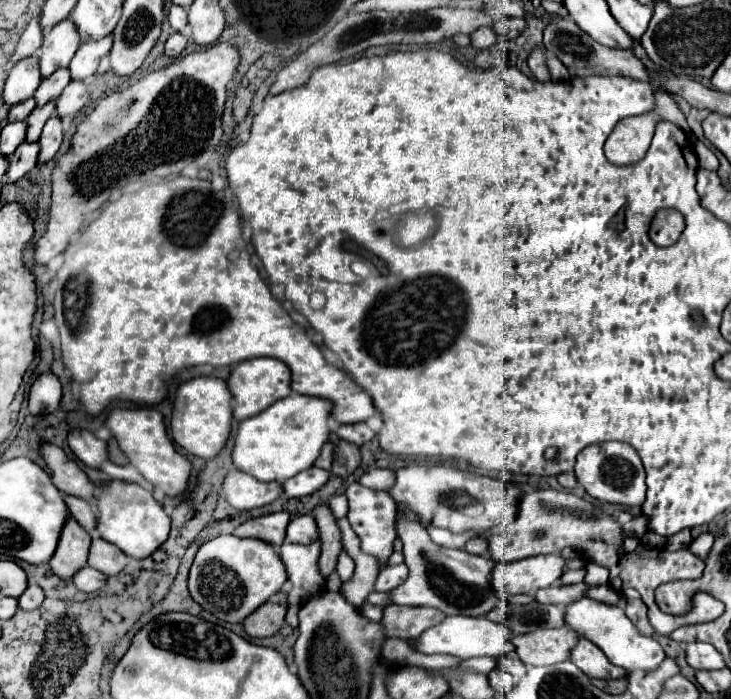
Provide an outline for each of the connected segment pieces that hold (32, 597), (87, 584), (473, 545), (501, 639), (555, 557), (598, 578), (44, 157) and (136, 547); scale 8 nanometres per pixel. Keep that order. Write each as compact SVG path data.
M29 586L25 590L25 594L21 594L21 598L19 598L19 608L35 610L35 608L39 608L43 604L43 600L45 600L43 590L39 586Z
M85 566L83 570L79 570L75 576L73 576L73 584L77 586L77 590L81 592L99 592L107 582L107 576Z
M475 536L475 538L471 538L471 540L465 544L465 548L463 548L463 550L465 550L465 552L469 552L469 554L485 556L485 554L487 554L487 542L485 542L483 538Z
M445 616L443 622L431 626L417 638L417 650L421 654L451 654L461 660L469 660L475 656L501 658L501 654L513 654L515 646L511 642L511 630L499 622L489 620L487 616Z
M539 554L509 564L497 564L493 570L493 586L499 596L535 594L557 582L565 564L559 554Z
M595 562L587 564L587 576L585 582L593 582L593 584L607 584L609 582L609 570L605 566L599 566Z
M51 116L43 128L43 134L39 138L39 146L41 146L41 154L39 154L39 162L49 162L55 158L59 146L63 140L63 126L61 126L61 118Z
M109 482L101 488L101 494L95 500L97 504L97 534L107 542L113 542L131 558L151 556L167 538L171 520L163 508L155 502L153 494L139 484L129 482Z

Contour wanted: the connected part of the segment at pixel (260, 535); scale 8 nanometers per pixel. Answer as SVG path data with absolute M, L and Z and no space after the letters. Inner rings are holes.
M287 512L267 514L267 516L261 516L261 518L247 520L239 528L235 528L233 536L237 536L237 538L257 538L257 540L263 540L267 544L281 546L283 540L285 540L285 530L287 530L289 520L291 520L291 516Z

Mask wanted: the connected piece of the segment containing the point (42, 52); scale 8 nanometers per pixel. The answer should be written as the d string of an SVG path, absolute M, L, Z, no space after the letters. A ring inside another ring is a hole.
M63 20L55 24L51 32L43 36L43 46L39 48L41 76L47 78L55 70L69 66L79 44L81 44L81 36L71 20Z

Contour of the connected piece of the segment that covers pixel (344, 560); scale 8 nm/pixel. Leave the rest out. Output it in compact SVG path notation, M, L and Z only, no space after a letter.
M344 550L341 551L338 558L336 569L342 582L350 580L354 573L355 563Z

